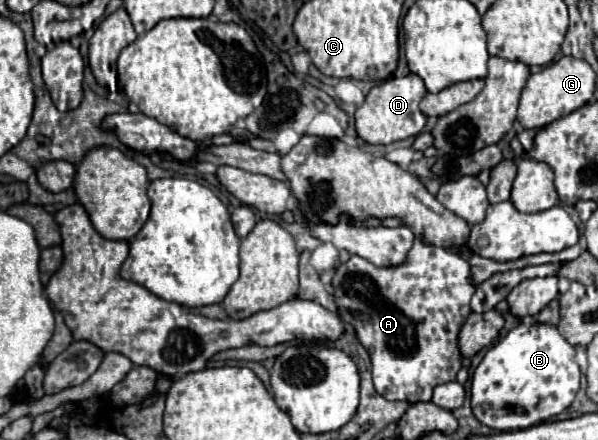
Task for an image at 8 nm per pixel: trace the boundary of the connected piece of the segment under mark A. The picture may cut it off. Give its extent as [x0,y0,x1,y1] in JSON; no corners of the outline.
[331,239,475,403]

